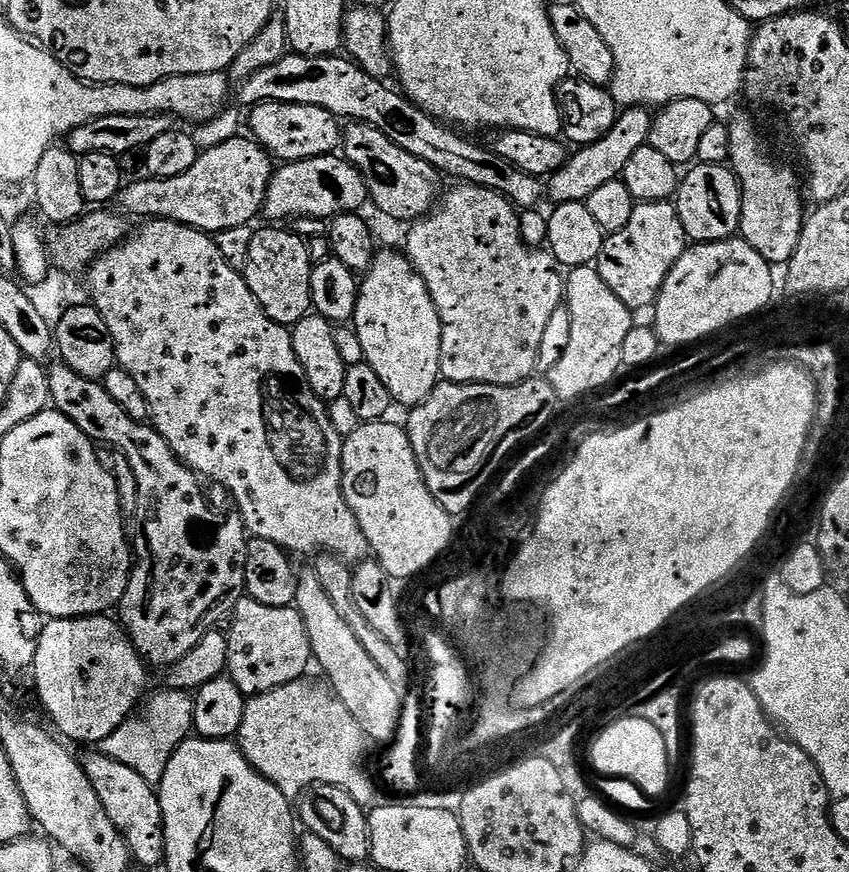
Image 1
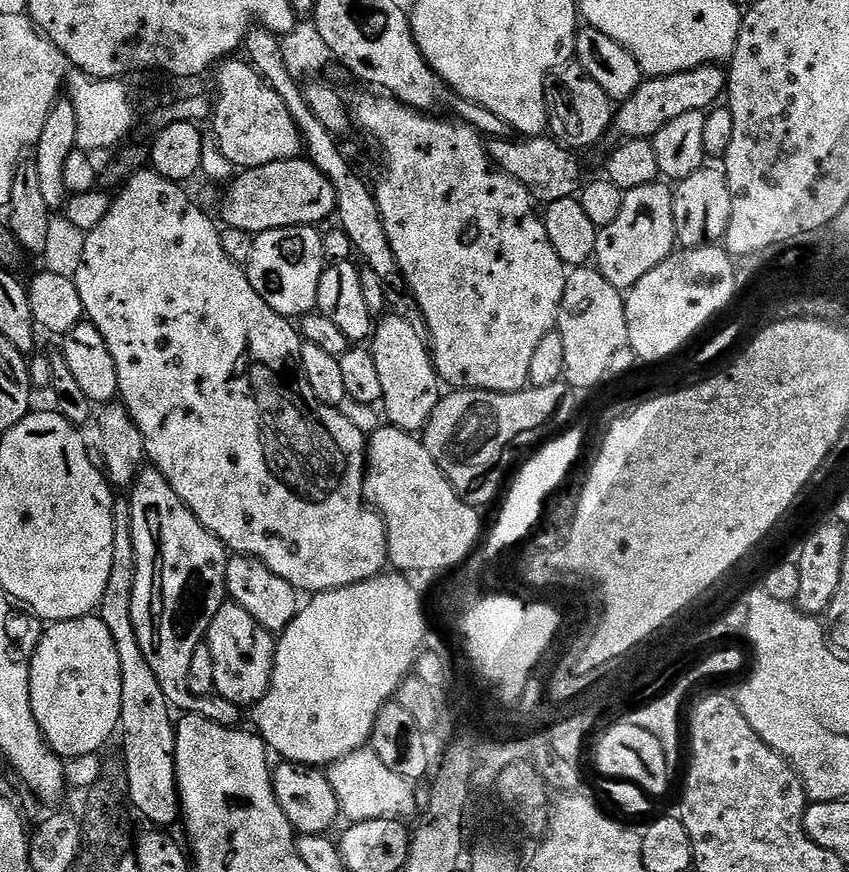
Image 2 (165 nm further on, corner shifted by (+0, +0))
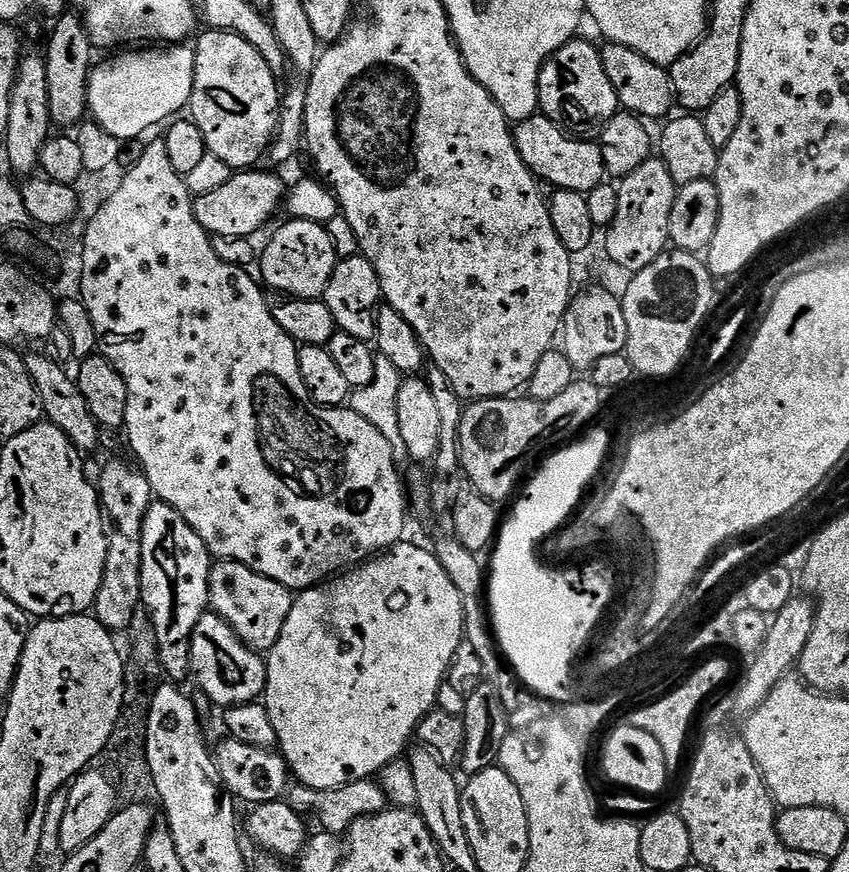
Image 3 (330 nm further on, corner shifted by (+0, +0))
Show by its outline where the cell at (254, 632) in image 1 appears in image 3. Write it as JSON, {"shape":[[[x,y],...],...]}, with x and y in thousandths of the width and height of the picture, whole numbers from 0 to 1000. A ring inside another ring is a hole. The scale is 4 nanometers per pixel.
{"shape":[[[246,700],[238,709],[233,709],[233,718],[229,718],[226,728],[226,740],[224,741],[226,751],[225,774],[231,775],[236,783],[236,789],[259,811],[259,814],[277,812],[280,807],[296,807],[305,804],[311,796],[311,788],[316,781],[316,763],[312,753],[307,749],[296,744],[283,729],[264,710],[253,702]]]}

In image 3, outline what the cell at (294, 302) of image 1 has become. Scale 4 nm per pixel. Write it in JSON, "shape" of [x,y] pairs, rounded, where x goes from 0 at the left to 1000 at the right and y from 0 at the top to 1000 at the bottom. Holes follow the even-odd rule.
{"shape":[[[340,251],[316,275],[304,294],[305,315],[311,315],[310,325],[325,334],[325,337],[350,339],[362,344],[376,344],[380,341],[384,328],[396,308],[398,295],[393,287],[393,278],[389,273],[385,260],[375,253]]]}

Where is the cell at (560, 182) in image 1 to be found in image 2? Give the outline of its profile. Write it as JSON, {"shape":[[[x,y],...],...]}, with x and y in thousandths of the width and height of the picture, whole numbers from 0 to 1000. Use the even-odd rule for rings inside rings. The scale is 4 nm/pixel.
{"shape":[[[828,73],[817,80],[808,80],[788,87],[755,91],[751,103],[742,112],[729,116],[723,128],[720,150],[735,161],[762,161],[775,154],[784,140],[814,128],[833,130],[854,109],[855,83],[848,73]]]}

